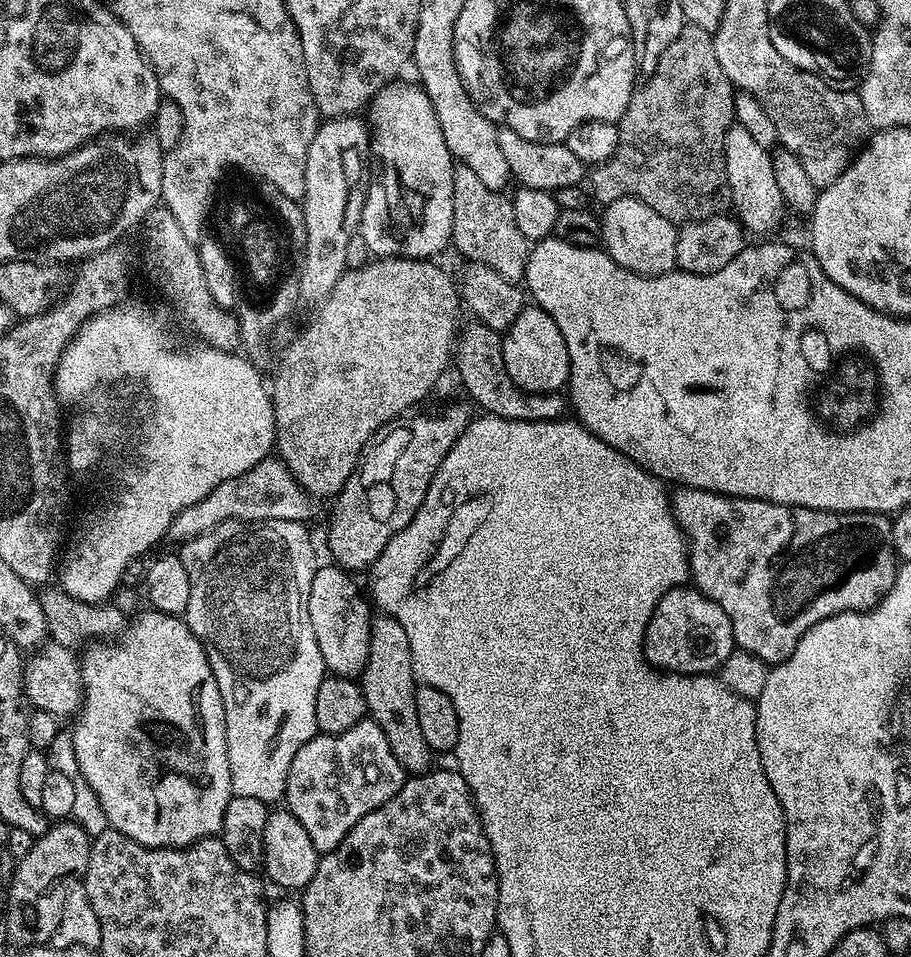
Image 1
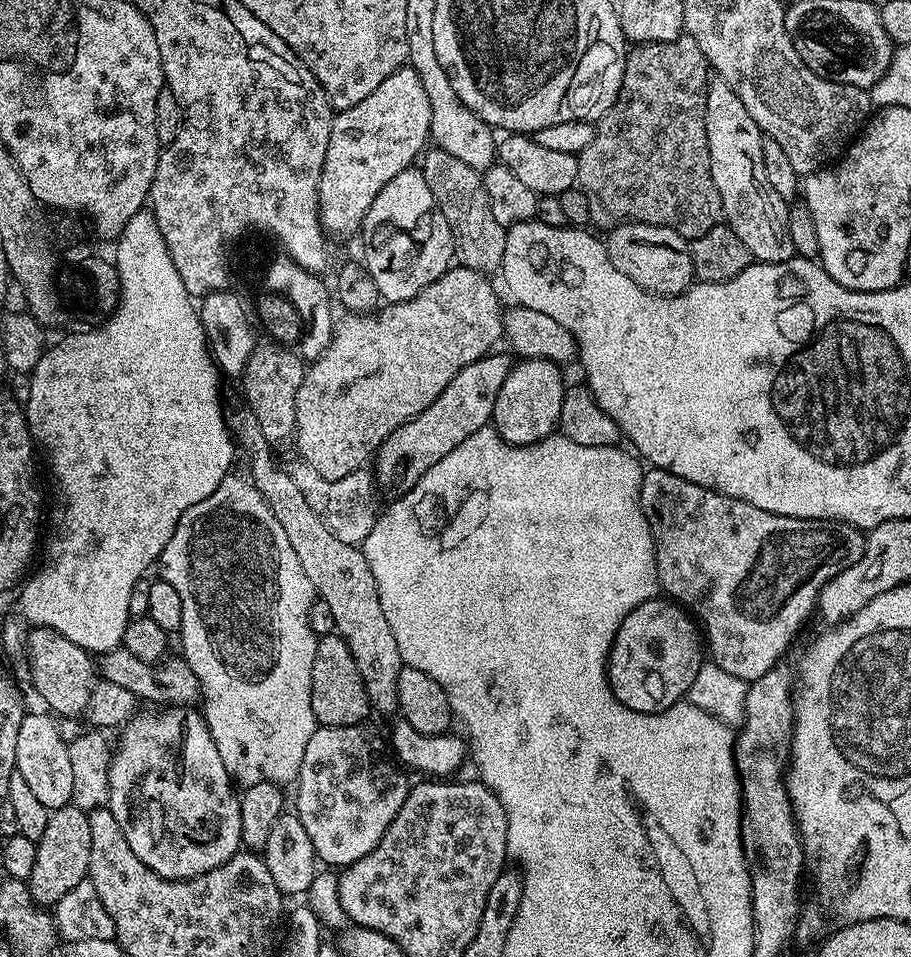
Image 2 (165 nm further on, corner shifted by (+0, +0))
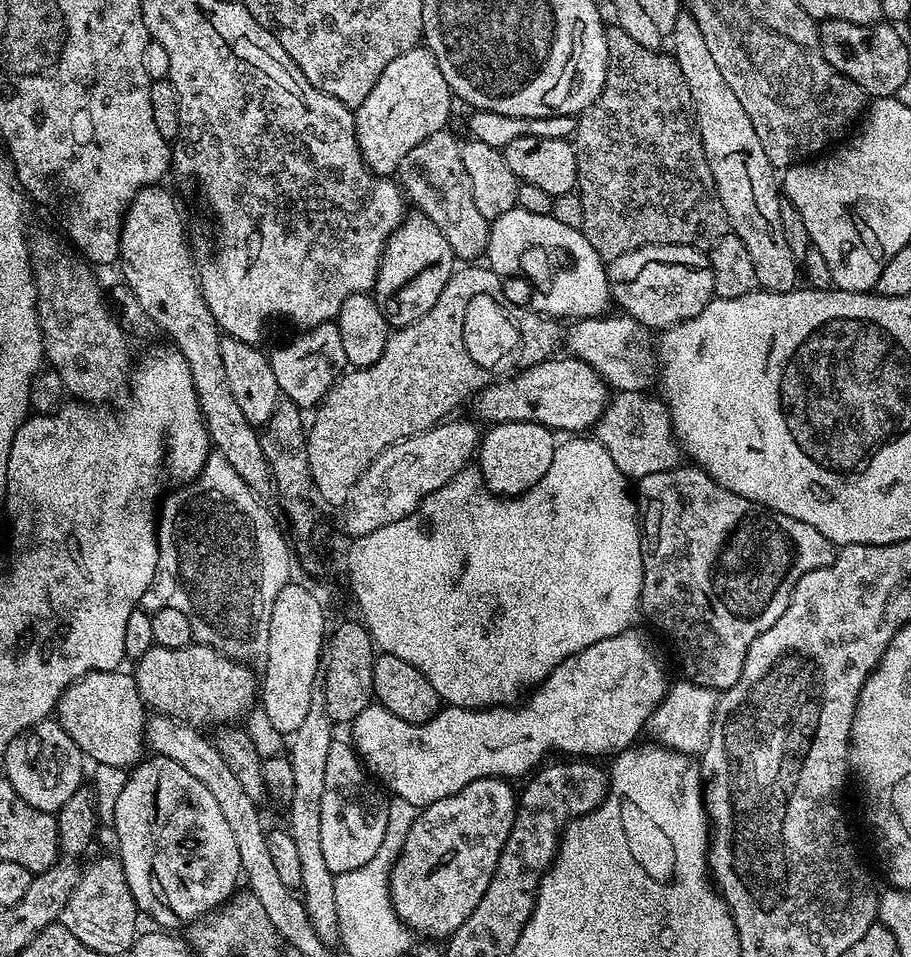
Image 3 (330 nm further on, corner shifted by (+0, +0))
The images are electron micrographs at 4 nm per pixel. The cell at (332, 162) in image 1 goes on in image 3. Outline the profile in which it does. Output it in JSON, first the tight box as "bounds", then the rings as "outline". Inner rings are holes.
{"bounds":[354,46,452,177],"outline":[[[417,46],[406,50],[406,54],[398,54],[398,58],[382,70],[382,78],[378,78],[374,90],[366,94],[366,102],[354,109],[356,141],[368,169],[379,176],[391,177],[399,169],[402,158],[406,158],[418,142],[426,142],[430,134],[449,127],[452,104],[452,88],[446,78],[442,78],[442,70],[438,70],[438,62],[427,46]]]}

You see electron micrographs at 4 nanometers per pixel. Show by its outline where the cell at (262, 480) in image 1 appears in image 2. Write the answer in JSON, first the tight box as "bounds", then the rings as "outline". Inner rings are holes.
{"bounds":[294,462,378,545],"outline":[[[303,462],[297,465],[297,468],[294,468],[294,475],[298,490],[302,490],[302,498],[306,498],[306,503],[314,509],[314,514],[322,518],[330,534],[334,534],[334,538],[339,538],[341,542],[363,545],[366,534],[374,530],[374,522],[378,515],[378,507],[376,508],[378,481],[375,475],[367,467],[362,467],[346,474],[346,478],[331,480],[322,478],[322,474],[314,470],[314,466]]]}

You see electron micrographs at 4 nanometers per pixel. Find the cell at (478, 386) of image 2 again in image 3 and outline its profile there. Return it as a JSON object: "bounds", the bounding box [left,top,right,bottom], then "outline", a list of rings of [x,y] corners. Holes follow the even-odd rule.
{"bounds":[470,354,610,434],"outline":[[[564,354],[561,360],[532,364],[517,376],[508,376],[505,380],[493,379],[476,392],[470,405],[476,411],[475,419],[485,420],[488,426],[511,420],[532,420],[557,433],[564,432],[560,434],[584,434],[595,429],[609,399],[610,389],[596,371],[575,356]]]}

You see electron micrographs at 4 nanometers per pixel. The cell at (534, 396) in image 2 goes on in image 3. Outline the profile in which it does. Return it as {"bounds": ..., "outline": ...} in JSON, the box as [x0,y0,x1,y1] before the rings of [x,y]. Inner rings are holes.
{"bounds":[478,420,558,496],"outline":[[[511,420],[505,424],[493,424],[487,431],[481,435],[478,445],[478,467],[484,475],[484,484],[497,496],[520,496],[530,491],[542,474],[550,470],[558,443],[553,429],[532,420]]]}

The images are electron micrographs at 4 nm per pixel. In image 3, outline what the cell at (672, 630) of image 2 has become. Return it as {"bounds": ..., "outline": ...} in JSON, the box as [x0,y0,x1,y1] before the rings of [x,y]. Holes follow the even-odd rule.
{"bounds":[351,630,670,810],"outline":[[[629,630],[614,634],[610,638],[602,638],[594,642],[594,646],[586,646],[586,650],[582,650],[577,656],[566,658],[545,678],[543,684],[537,685],[527,699],[515,706],[444,706],[425,724],[411,724],[402,722],[402,718],[397,718],[390,714],[390,710],[373,702],[366,710],[362,710],[362,714],[358,714],[358,718],[352,720],[351,743],[369,773],[392,796],[406,798],[406,802],[410,802],[416,810],[442,798],[450,798],[450,794],[458,794],[462,786],[487,776],[527,777],[545,759],[543,756],[551,748],[572,758],[615,757],[637,743],[636,735],[645,731],[649,718],[662,702],[670,683],[669,677],[664,677],[664,668],[660,665],[659,658],[652,653],[652,648],[644,641],[643,634],[636,631]]]}

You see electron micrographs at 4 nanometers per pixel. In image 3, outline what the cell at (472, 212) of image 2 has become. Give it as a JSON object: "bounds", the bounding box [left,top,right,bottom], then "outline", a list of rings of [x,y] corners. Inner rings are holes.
{"bounds":[398,130,490,262],"outline":[[[448,130],[435,132],[426,138],[426,142],[418,142],[418,146],[402,158],[398,183],[405,197],[411,203],[413,200],[415,207],[430,218],[442,234],[446,234],[453,257],[460,262],[476,262],[487,253],[490,222],[482,218],[478,205],[474,203],[470,177],[466,174],[466,165],[462,163],[461,141],[455,140],[450,133]]]}

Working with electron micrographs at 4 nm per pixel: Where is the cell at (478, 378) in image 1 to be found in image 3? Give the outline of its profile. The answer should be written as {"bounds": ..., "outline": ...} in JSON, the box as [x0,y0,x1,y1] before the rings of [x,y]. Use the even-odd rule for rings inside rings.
{"bounds":[594,391,682,482],"outline":[[[647,391],[616,392],[609,399],[604,412],[598,418],[594,438],[614,458],[614,466],[622,470],[629,481],[638,482],[646,474],[658,474],[681,467],[682,449],[672,432],[672,419],[663,399],[656,400]]]}

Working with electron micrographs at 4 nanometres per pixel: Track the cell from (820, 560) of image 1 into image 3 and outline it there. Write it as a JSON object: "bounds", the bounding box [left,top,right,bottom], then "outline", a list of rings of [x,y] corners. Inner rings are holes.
{"bounds":[634,466,834,690],"outline":[[[681,466],[671,468],[658,474],[646,474],[646,478],[638,481],[634,488],[634,499],[638,509],[640,522],[640,549],[642,550],[642,594],[640,595],[640,612],[660,632],[665,632],[672,639],[676,652],[680,655],[680,668],[687,679],[694,681],[698,686],[723,690],[734,686],[746,662],[746,654],[754,642],[754,638],[761,636],[778,618],[782,618],[782,610],[790,602],[790,594],[802,578],[802,574],[810,574],[810,570],[818,570],[832,561],[834,545],[822,538],[814,526],[806,526],[806,522],[798,522],[798,518],[790,518],[786,514],[770,512],[761,508],[752,500],[742,498],[730,490],[726,490],[714,478],[706,475],[701,468],[695,466]]]}

